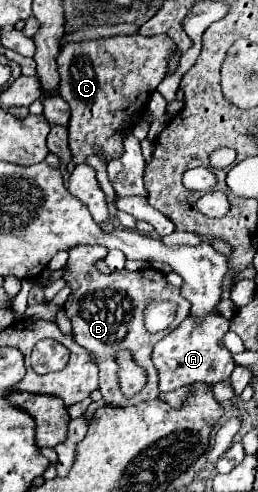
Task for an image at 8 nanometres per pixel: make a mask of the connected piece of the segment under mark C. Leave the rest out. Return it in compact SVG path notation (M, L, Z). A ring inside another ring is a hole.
M119 34L61 46L57 56L57 68L61 74L59 94L71 108L69 148L77 164L93 154L93 146L99 146L107 160L121 154L121 134L125 126L131 126L131 122L137 120L133 114L143 114L151 92L165 78L167 54L171 50L175 50L175 44L167 34Z

